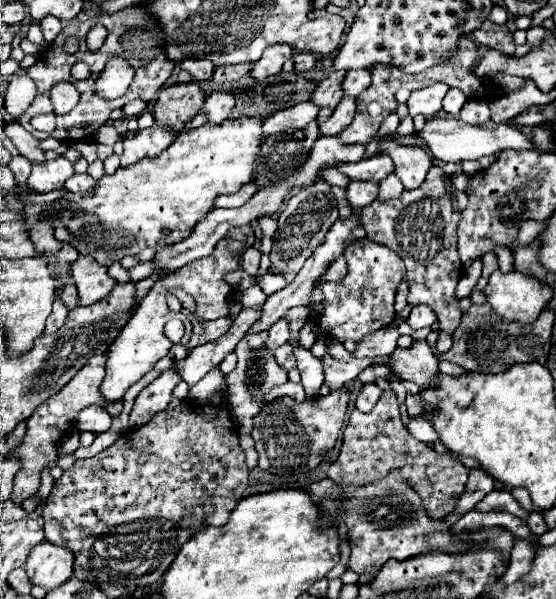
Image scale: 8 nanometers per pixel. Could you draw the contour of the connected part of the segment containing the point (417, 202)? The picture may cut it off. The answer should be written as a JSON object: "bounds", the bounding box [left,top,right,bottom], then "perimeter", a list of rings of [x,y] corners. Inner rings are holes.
{"bounds":[360,166,462,352],"perimeter":[[[432,166],[424,184],[416,190],[404,190],[398,198],[392,200],[376,200],[374,204],[366,206],[360,210],[360,224],[362,228],[368,232],[368,238],[378,242],[378,244],[386,244],[388,248],[392,248],[406,264],[408,270],[408,282],[410,282],[410,292],[408,292],[408,304],[416,306],[416,304],[428,304],[436,316],[438,316],[438,324],[440,324],[440,338],[438,338],[438,350],[446,352],[450,348],[450,340],[452,340],[452,332],[458,328],[462,312],[458,308],[458,298],[456,298],[456,284],[462,276],[462,264],[458,260],[458,250],[456,250],[456,226],[460,222],[460,210],[456,210],[452,206],[450,194],[446,192],[446,174],[442,168]]]}

